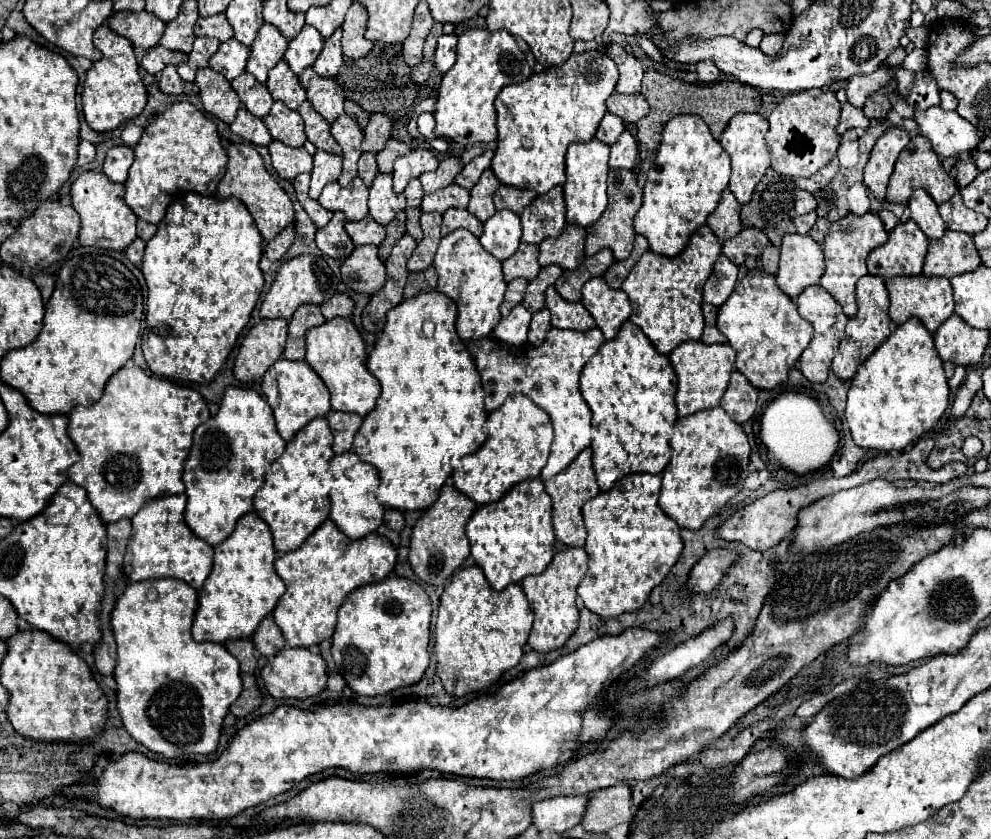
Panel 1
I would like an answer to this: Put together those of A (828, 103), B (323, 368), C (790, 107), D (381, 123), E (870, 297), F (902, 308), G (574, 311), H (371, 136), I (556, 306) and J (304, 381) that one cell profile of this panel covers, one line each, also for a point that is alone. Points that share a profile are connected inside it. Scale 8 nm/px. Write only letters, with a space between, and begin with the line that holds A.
A C
B
D H
E
F
G I
J

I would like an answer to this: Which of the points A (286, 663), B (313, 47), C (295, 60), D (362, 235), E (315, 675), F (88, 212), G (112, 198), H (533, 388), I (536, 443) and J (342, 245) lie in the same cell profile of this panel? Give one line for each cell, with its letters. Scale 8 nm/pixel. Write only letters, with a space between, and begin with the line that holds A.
A E
B C
D
F G
H
I
J

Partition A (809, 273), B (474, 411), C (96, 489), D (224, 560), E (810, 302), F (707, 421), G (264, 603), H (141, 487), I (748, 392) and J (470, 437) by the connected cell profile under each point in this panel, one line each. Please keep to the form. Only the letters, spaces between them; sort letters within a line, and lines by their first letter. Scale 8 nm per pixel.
A
B J
C H
D G
E
F
I

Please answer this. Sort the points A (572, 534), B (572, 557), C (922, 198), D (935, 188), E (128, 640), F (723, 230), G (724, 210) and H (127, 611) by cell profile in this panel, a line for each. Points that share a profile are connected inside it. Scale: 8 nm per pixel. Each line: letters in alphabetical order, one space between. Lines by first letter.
A
B
C
D
E H
F G

